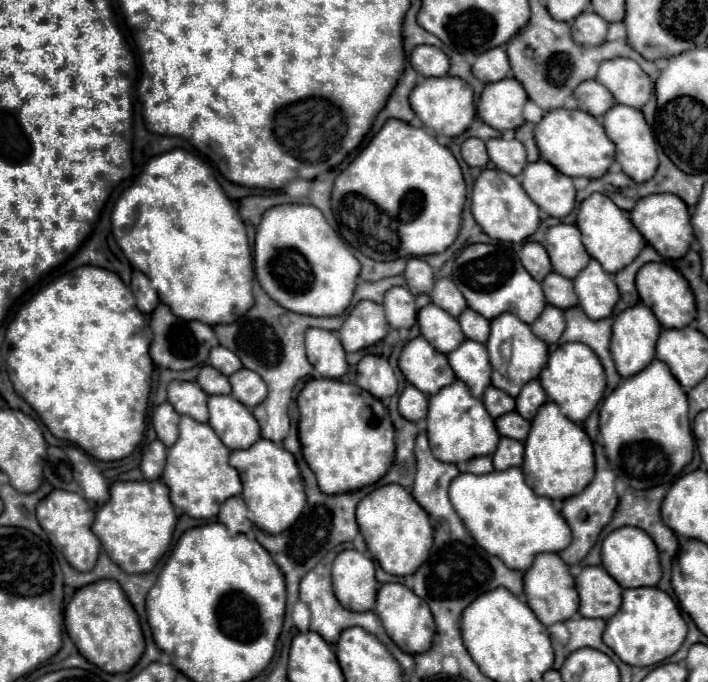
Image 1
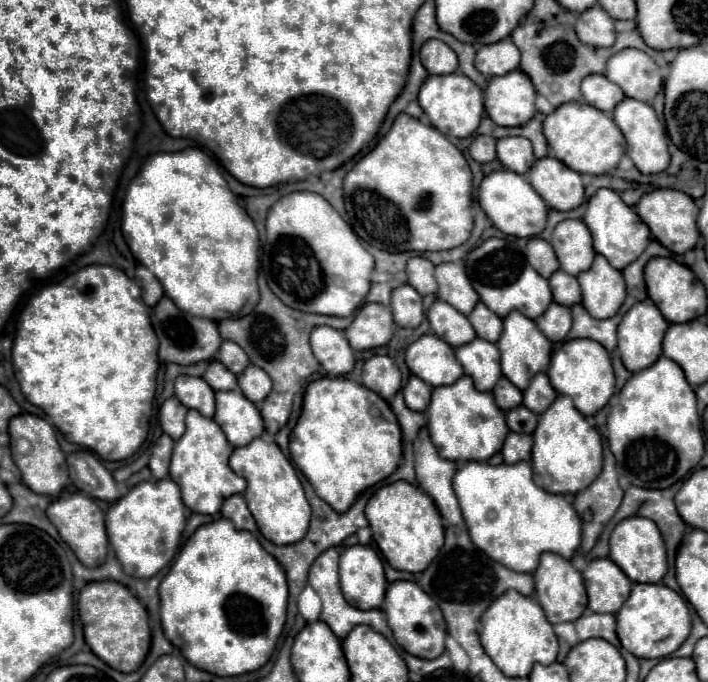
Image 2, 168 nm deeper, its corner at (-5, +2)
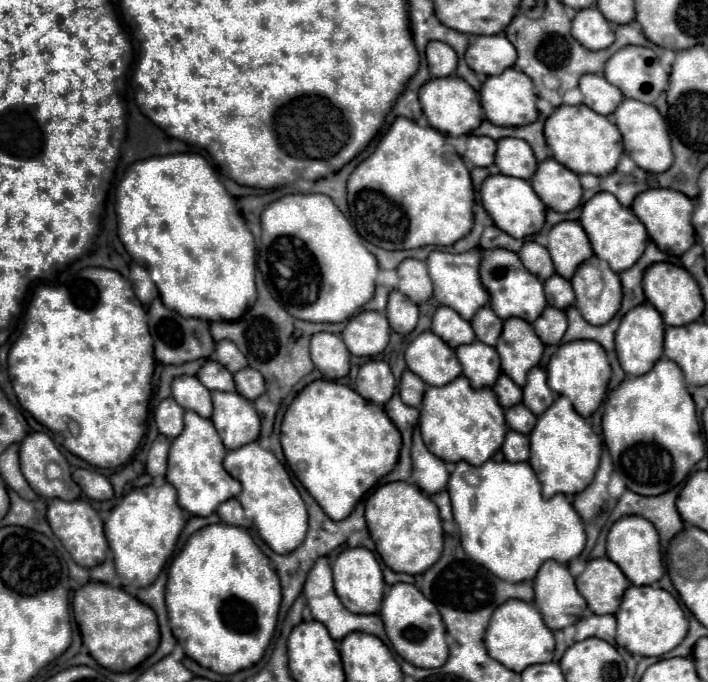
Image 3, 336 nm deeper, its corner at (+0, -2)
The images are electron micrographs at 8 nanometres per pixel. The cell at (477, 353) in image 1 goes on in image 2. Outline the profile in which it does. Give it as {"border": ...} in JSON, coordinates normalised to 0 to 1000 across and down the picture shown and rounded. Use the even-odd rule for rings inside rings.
{"border":[[[671,496],[668,501],[654,504],[643,516],[645,516],[645,528],[654,537],[657,548],[668,551],[674,572],[691,575],[696,563],[708,554],[705,513],[699,504]]]}

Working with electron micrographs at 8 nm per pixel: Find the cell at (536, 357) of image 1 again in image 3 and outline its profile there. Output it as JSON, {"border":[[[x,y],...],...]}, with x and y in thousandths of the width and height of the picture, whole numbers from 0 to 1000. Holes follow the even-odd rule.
{"border":[[[723,466],[712,472],[701,513],[706,516],[706,528],[712,522],[709,545],[718,548],[732,566],[740,566],[746,543],[760,537],[766,525],[768,504],[743,469]]]}

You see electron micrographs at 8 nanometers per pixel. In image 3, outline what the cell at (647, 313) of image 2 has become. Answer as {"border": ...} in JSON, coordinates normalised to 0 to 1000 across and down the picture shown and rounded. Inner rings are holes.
{"border":[[[915,443],[893,452],[879,466],[876,481],[870,487],[870,516],[881,545],[890,551],[907,551],[910,545],[915,545],[935,522],[935,501],[938,501],[938,472],[932,457],[927,457],[927,452],[921,452]]]}

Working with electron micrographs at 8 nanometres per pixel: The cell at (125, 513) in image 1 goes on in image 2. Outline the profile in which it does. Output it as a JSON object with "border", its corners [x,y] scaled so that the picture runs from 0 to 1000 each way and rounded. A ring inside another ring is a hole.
{"border":[[[242,701],[199,707],[157,739],[148,757],[148,774],[154,798],[162,806],[174,836],[191,848],[213,848],[230,830],[236,830],[253,801],[261,760],[264,745],[256,733],[253,713]]]}

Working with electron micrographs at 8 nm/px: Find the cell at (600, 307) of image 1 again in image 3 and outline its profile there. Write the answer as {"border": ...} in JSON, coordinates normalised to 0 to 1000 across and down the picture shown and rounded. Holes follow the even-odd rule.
{"border":[[[836,375],[831,384],[847,396],[853,422],[850,422],[845,437],[831,437],[825,408],[819,402],[814,402],[808,408],[808,419],[811,419],[811,428],[814,428],[814,452],[819,452],[819,460],[833,475],[856,475],[876,455],[876,443],[879,443],[876,408],[873,408],[870,399],[864,399],[859,393],[856,381]]]}

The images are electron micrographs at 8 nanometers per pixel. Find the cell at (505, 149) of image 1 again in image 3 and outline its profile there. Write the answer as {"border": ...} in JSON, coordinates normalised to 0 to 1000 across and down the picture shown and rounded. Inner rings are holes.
{"border":[[[709,202],[703,205],[701,243],[709,255],[749,264],[757,252],[757,232],[751,217],[734,202]]]}

